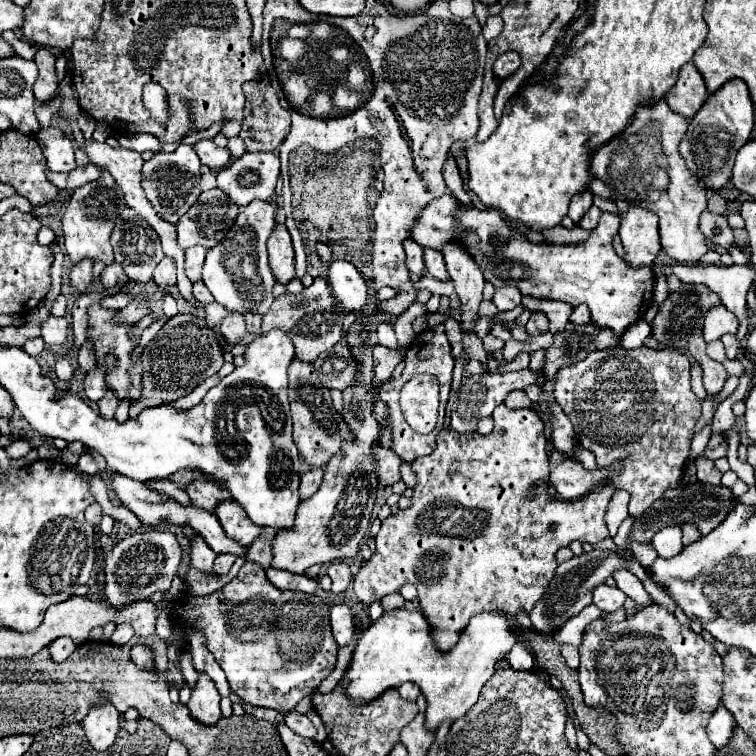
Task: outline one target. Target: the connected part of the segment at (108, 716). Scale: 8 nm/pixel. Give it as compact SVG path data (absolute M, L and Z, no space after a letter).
M102 697L98 701L98 705L90 707L82 725L84 725L86 737L92 743L92 747L96 747L98 751L104 751L114 743L114 739L118 735L118 729L120 729L118 711L110 703L108 697Z

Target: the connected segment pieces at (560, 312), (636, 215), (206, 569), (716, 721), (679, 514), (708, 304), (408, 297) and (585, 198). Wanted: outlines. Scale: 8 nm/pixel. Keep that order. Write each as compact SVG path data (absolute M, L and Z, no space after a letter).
M524 297L522 305L530 311L542 311L548 315L550 321L550 331L552 333L560 333L564 331L566 323L570 321L572 315L572 307L568 303L560 303L560 301L550 301L550 299L534 299L534 297Z
M630 207L622 215L620 239L626 251L624 261L630 267L650 267L660 253L658 217L642 207Z
M194 537L192 539L192 567L210 577L220 577L214 573L214 561L216 561L216 553L204 543L202 537Z
M720 703L718 707L716 707L716 711L712 713L712 717L710 717L710 721L708 721L708 737L710 737L710 741L720 749L720 747L724 747L728 741L730 741L730 735L732 735L732 729L734 729L734 719L732 719L732 715L728 715L728 711L726 711L726 707L724 707L724 703Z
M694 481L694 483L686 485L678 497L674 497L674 499L658 499L650 509L646 509L640 517L636 517L634 525L630 529L630 541L650 543L652 537L660 529L664 529L668 525L684 525L684 523L692 523L692 525L696 525L700 529L702 535L708 535L712 529L716 529L728 517L728 513L734 507L736 507L736 497L734 497L730 487Z
M682 283L678 291L670 293L666 297L666 301L660 303L660 309L658 309L654 323L652 323L652 337L658 343L662 343L668 349L680 349L682 353L694 357L700 363L700 367L704 371L704 387L708 393L720 393L724 381L728 379L724 367L706 355L706 341L702 337L702 323L698 323L716 305L720 305L720 297L716 293L712 293L706 285Z
M410 289L410 291L402 291L402 293L398 293L396 297L392 297L392 299L386 299L386 301L378 301L378 305L376 305L376 309L380 309L380 311L384 311L384 313L388 313L390 317L394 315L394 317L398 317L408 305L412 305L412 301L414 301L414 297L416 297L416 289Z
M584 189L584 191L580 191L580 193L576 193L574 197L572 197L572 201L570 201L570 209L568 209L568 217L574 221L574 223L578 223L580 221L580 217L592 207L592 191L588 191L588 189Z

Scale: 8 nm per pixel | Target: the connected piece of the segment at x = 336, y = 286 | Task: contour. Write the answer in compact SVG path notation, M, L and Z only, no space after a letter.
M344 259L330 263L326 279L334 291L334 297L342 303L346 313L358 313L366 305L368 301L366 281L352 263Z

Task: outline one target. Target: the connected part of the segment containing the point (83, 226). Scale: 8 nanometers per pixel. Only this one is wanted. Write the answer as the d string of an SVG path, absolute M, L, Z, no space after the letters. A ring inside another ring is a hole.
M100 169L100 177L96 181L90 181L72 193L70 201L66 203L66 211L62 215L62 231L66 253L74 265L80 263L82 259L102 261L104 265L110 265L114 261L110 235L118 221L118 215L124 209L126 209L124 195L108 169Z

